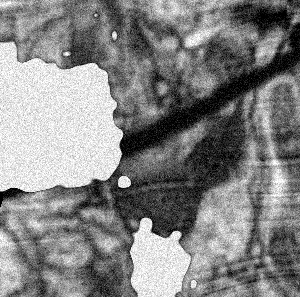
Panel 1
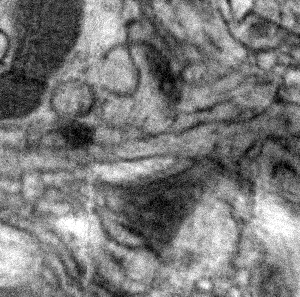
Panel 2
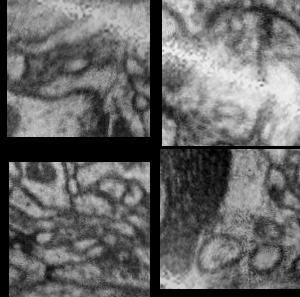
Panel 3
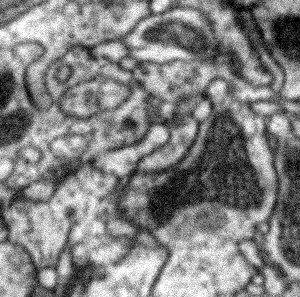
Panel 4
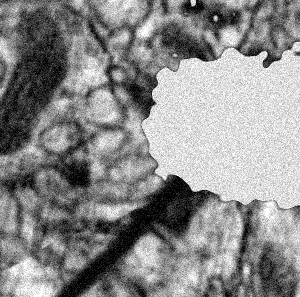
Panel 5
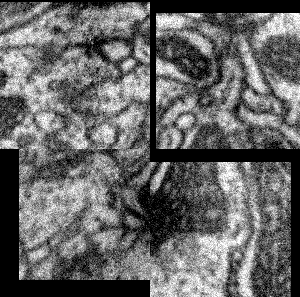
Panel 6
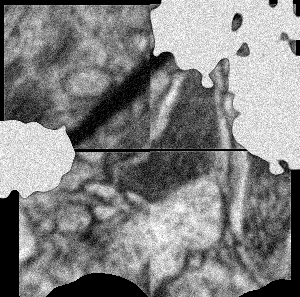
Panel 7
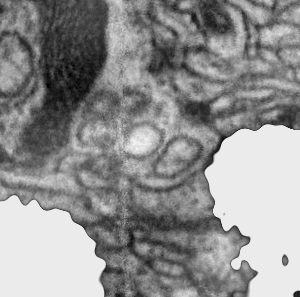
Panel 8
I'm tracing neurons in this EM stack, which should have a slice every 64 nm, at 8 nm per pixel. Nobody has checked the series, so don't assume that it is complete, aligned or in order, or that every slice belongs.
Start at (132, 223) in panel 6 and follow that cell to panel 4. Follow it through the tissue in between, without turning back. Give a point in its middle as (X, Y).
(119, 227)

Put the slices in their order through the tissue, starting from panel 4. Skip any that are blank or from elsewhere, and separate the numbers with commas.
4, 6, 7, 1, 5, 2, 3, 8

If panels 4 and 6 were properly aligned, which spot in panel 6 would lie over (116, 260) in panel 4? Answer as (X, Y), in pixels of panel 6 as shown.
(121, 245)

